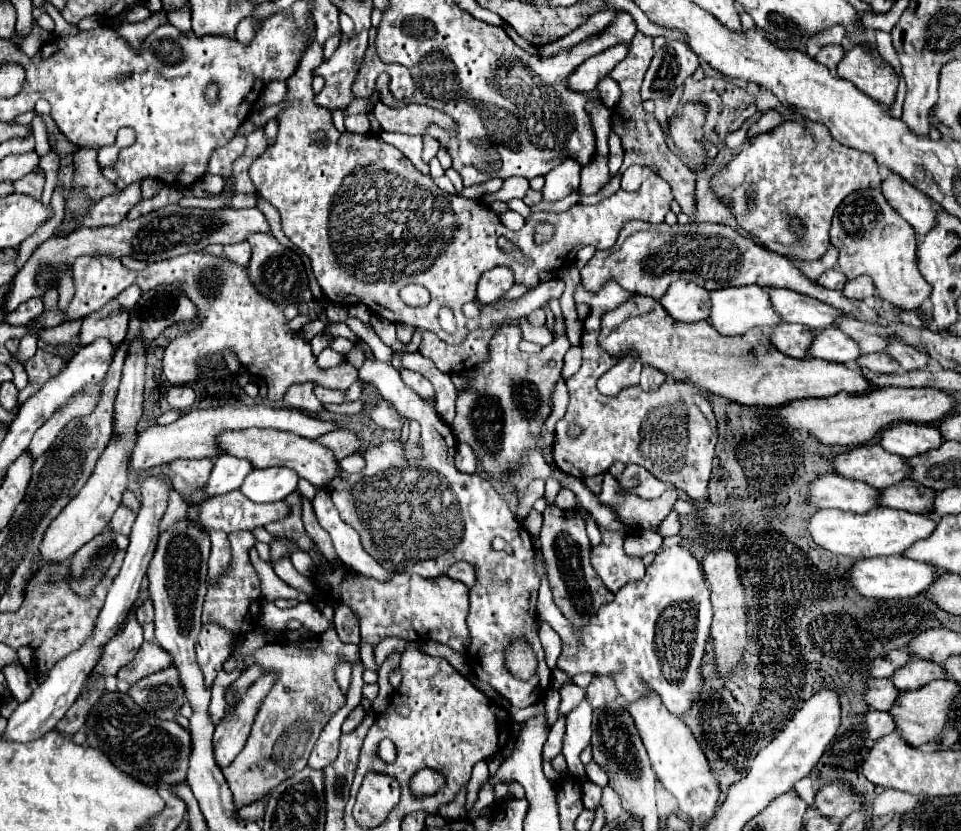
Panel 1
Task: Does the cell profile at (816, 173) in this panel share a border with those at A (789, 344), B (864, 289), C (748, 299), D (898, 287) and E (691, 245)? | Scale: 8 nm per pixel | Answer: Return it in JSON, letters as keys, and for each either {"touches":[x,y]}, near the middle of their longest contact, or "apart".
{"A":"apart","B":"apart","C":"apart","D":{"touches":[841,203]},"E":{"touches":[770,250]}}

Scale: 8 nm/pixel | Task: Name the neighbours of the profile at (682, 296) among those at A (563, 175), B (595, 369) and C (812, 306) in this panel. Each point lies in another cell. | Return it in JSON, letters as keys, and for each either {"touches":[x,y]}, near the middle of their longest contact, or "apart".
{"A":"apart","B":"apart","C":"apart"}

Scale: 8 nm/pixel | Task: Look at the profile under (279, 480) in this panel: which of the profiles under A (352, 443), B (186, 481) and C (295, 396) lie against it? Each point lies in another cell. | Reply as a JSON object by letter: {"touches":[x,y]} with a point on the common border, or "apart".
{"A":"apart","B":"apart","C":"apart"}

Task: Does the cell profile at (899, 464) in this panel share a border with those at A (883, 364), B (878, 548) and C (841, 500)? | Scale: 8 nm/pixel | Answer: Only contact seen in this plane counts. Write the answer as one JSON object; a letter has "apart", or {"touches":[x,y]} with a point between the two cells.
{"A":"apart","B":"apart","C":{"touches":[859,480]}}

